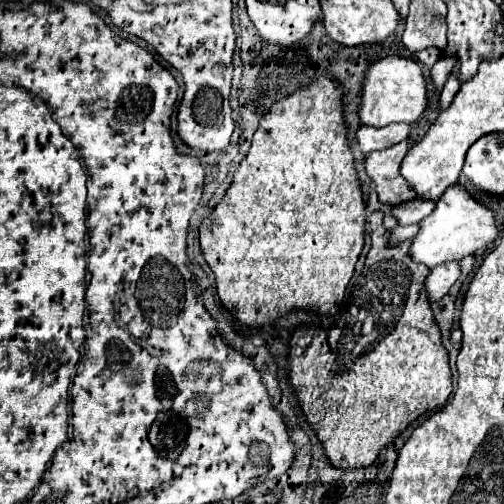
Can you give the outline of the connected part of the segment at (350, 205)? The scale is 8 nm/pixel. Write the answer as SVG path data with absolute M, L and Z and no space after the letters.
M314 74L306 84L302 84L294 94L280 98L272 104L272 108L262 116L258 130L252 136L252 146L244 160L240 162L234 180L230 188L226 190L224 198L214 206L212 214L202 220L200 224L200 246L202 254L212 268L216 276L218 296L222 304L232 312L232 316L242 324L264 324L270 320L276 320L278 316L296 310L296 308L308 308L322 316L334 316L338 312L338 306L342 304L344 290L354 274L354 266L358 262L358 256L364 248L364 222L366 222L366 200L360 190L360 180L354 170L354 154L350 150L350 142L346 136L348 124L344 120L344 104L342 104L342 88L334 80L332 74Z

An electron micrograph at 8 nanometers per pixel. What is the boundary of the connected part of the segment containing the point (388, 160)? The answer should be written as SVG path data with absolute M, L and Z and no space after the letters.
M400 142L392 148L372 152L366 158L366 174L374 180L378 190L378 200L382 204L402 204L416 198L416 192L400 176L400 162L410 150L408 142Z

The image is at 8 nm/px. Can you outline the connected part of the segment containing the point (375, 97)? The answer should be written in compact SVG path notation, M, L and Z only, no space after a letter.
M386 56L374 62L368 70L364 94L362 94L362 108L360 120L366 126L388 126L392 122L416 122L428 106L428 86L422 68L418 62L406 56Z

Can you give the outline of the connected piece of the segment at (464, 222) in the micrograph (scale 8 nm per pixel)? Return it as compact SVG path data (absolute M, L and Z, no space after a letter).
M454 184L438 198L434 212L420 222L420 232L414 236L410 256L414 262L422 262L428 268L434 268L442 262L462 260L464 256L486 248L498 238L498 232L500 230L494 212L482 206L462 184Z

